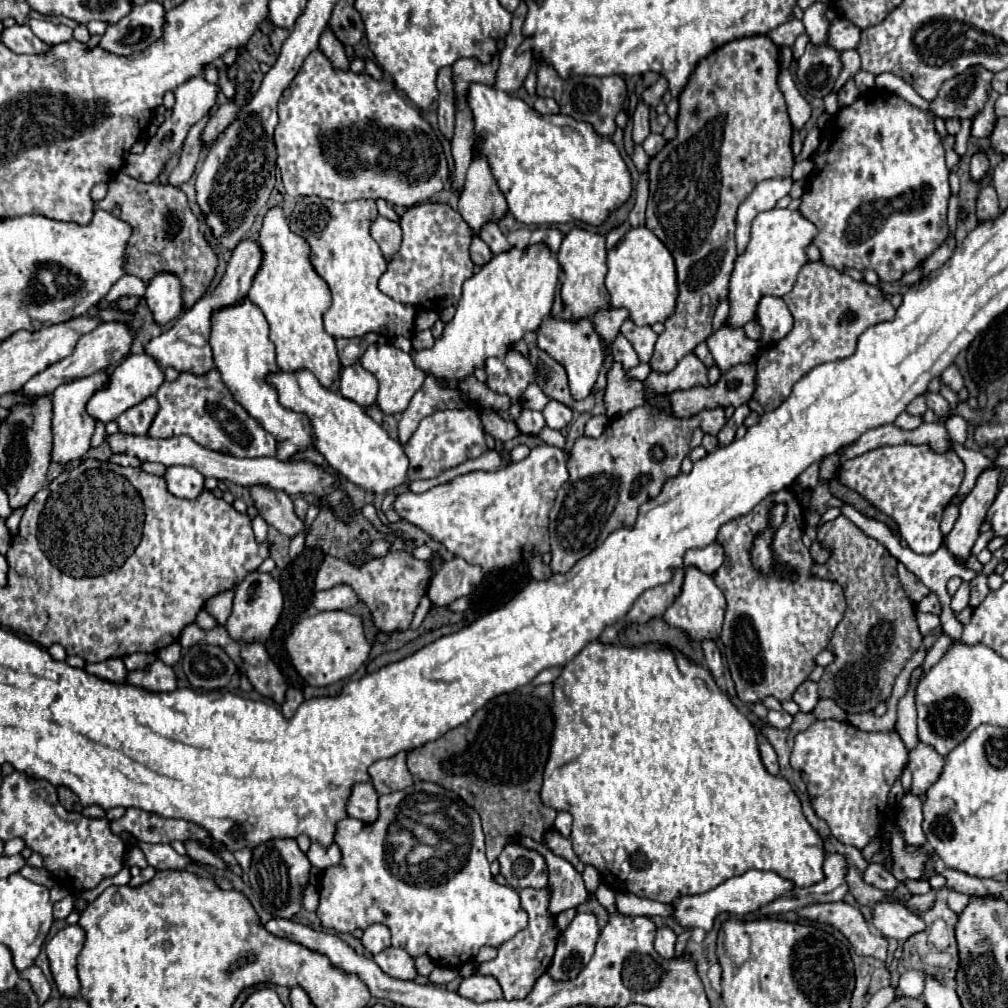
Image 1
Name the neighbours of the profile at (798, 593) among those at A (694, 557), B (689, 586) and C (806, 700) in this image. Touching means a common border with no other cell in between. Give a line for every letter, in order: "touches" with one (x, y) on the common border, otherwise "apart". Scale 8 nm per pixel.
A: touches (724, 557)
B: touches (725, 604)
C: touches (796, 688)

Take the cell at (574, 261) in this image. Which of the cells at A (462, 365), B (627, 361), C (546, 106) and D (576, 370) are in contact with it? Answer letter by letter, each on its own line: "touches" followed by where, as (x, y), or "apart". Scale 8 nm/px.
A: touches (560, 267)
B: apart
C: apart
D: touches (580, 319)

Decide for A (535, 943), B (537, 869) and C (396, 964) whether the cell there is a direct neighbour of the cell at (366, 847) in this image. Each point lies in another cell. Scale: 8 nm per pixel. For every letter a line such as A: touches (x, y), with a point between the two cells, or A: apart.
A: touches (524, 927)
B: touches (512, 888)
C: touches (403, 949)

